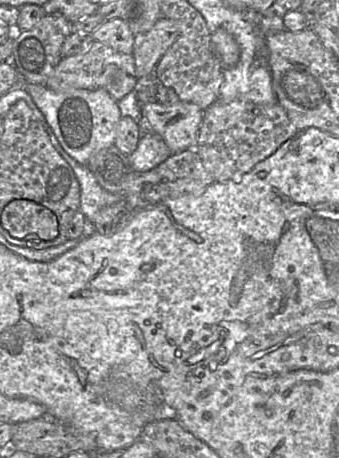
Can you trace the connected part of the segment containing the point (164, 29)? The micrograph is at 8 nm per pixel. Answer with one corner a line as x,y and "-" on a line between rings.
164,17
149,31
135,34
133,57
137,79
153,75
158,62
180,34
179,23

